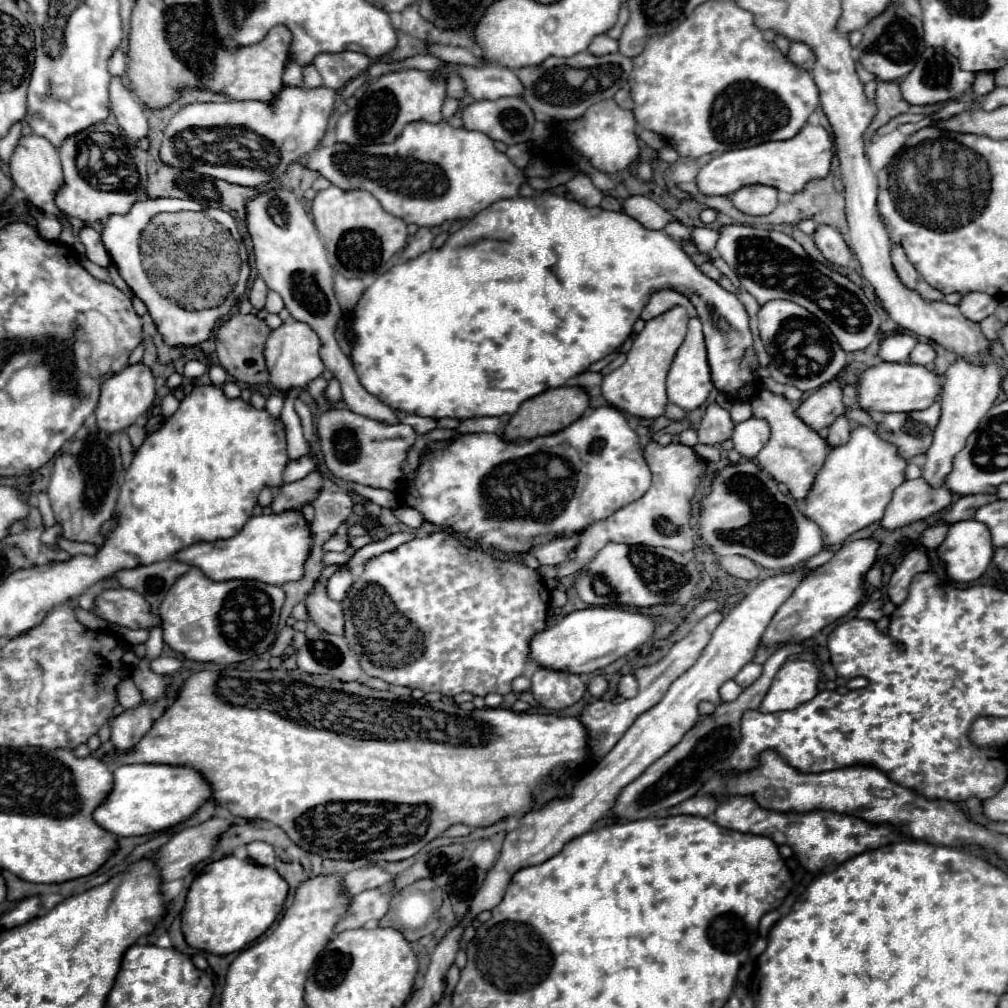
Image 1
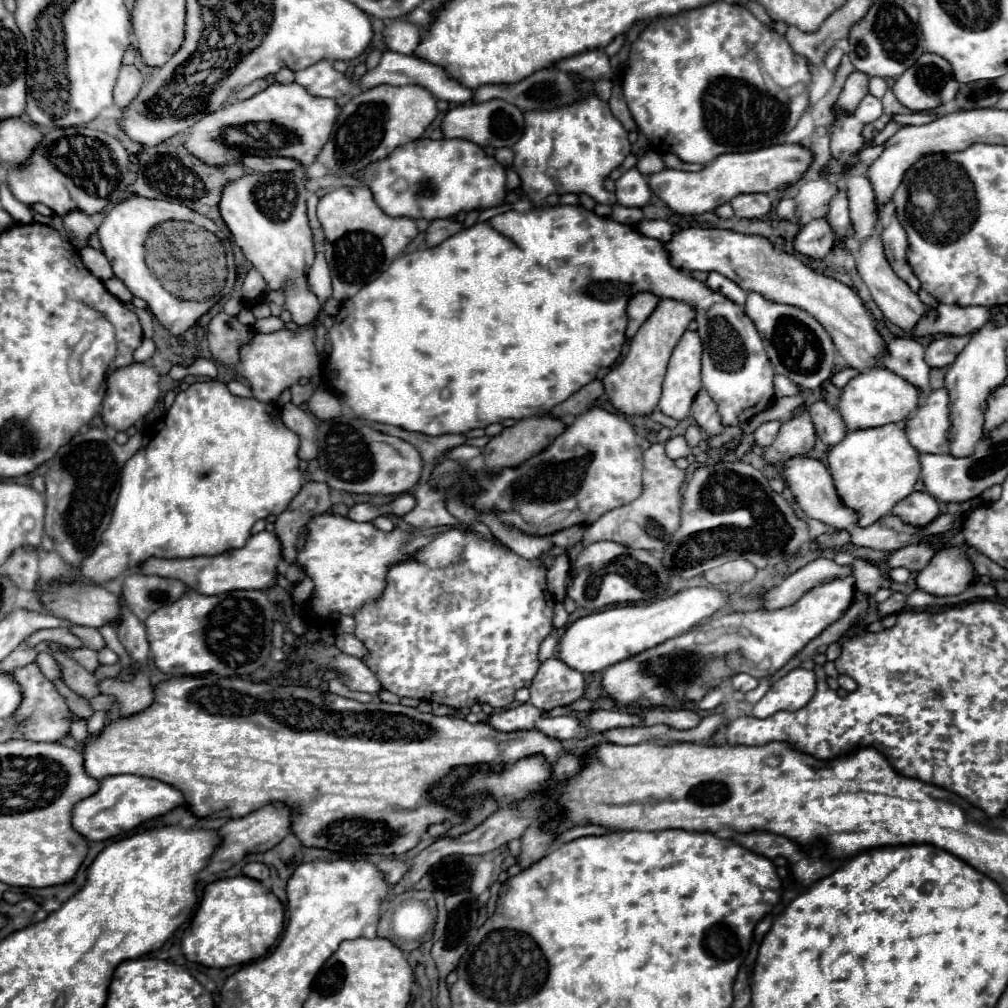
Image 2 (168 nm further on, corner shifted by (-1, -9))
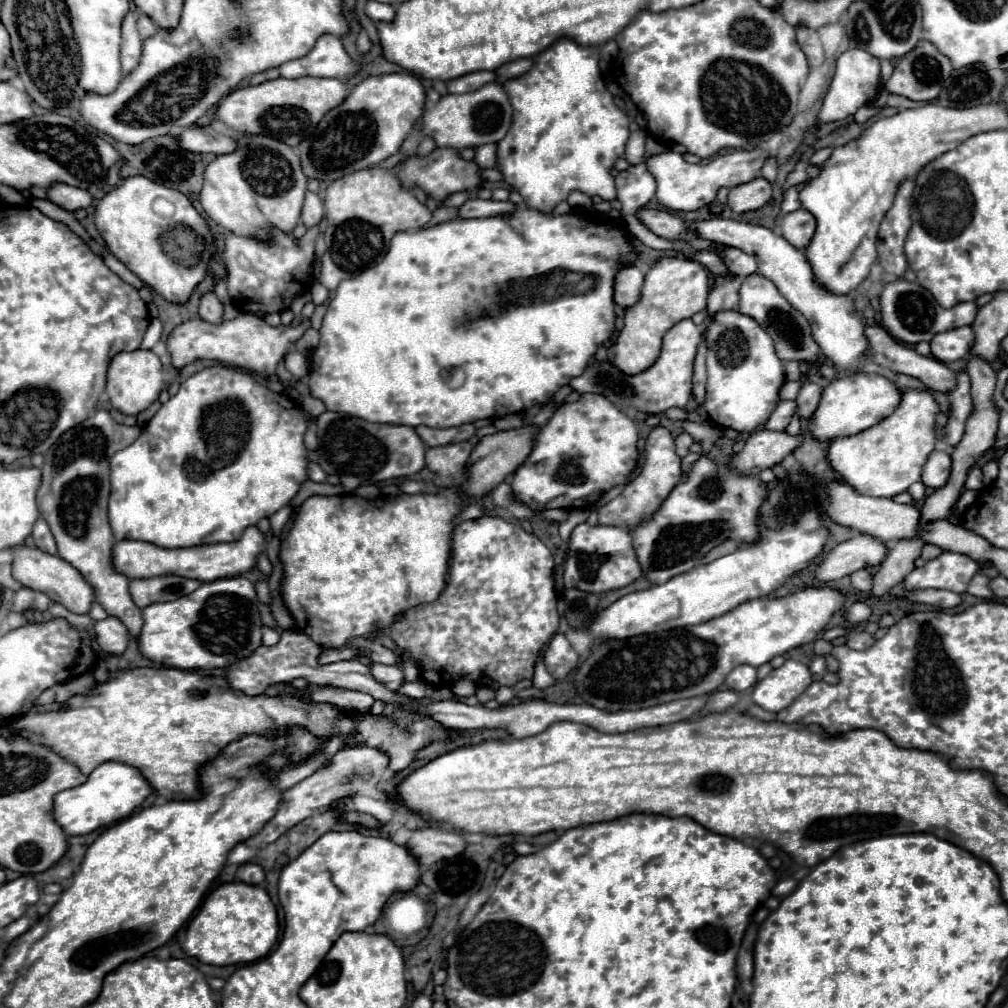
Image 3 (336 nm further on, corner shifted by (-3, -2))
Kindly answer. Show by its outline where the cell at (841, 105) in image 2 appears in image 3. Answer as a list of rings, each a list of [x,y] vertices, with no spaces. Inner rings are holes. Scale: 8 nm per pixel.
[[[849,48],[845,50],[835,64],[835,74],[831,78],[831,84],[827,88],[827,94],[821,102],[817,120],[819,122],[837,122],[837,120],[845,120],[849,116],[853,116],[861,106],[869,104],[869,100],[873,100],[881,90],[881,66],[879,66],[879,58],[875,58],[873,54],[859,50],[859,48]]]

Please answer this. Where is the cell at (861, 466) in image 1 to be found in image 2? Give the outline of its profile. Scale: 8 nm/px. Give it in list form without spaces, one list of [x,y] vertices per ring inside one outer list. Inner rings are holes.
[[[883,425],[877,429],[857,429],[845,435],[845,441],[831,447],[827,455],[828,469],[835,481],[837,495],[843,505],[859,513],[859,527],[869,527],[885,517],[899,499],[905,499],[919,479],[917,451],[909,445],[899,425]]]

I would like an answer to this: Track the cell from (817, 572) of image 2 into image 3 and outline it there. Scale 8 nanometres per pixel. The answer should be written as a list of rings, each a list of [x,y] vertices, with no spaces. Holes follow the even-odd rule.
[[[857,534],[855,538],[837,544],[817,568],[819,580],[841,580],[863,568],[879,566],[887,554],[889,544],[869,534]]]

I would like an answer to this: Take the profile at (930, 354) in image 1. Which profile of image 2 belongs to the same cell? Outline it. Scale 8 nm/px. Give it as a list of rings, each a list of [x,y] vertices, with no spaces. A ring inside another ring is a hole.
[[[939,337],[927,345],[925,363],[929,367],[947,367],[969,343],[969,337]]]

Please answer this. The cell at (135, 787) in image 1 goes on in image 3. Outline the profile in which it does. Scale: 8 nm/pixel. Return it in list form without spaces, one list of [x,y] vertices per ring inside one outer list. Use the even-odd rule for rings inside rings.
[[[103,762],[81,786],[55,794],[53,818],[67,836],[81,836],[129,816],[149,794],[151,786],[143,782],[143,774],[139,774],[139,770],[131,770],[131,766],[121,762]]]

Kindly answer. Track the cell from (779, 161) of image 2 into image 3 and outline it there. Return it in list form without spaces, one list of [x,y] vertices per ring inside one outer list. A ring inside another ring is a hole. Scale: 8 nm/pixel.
[[[755,148],[755,150],[735,150],[725,156],[719,154],[717,158],[709,160],[707,164],[691,164],[691,162],[685,162],[683,154],[669,150],[669,152],[647,158],[645,164],[657,182],[657,192],[655,192],[657,202],[661,206],[665,206],[667,210],[689,212],[689,210],[699,210],[703,206],[711,204],[721,186],[733,188],[733,186],[739,186],[743,182],[757,178],[765,158],[767,158],[767,152]]]

